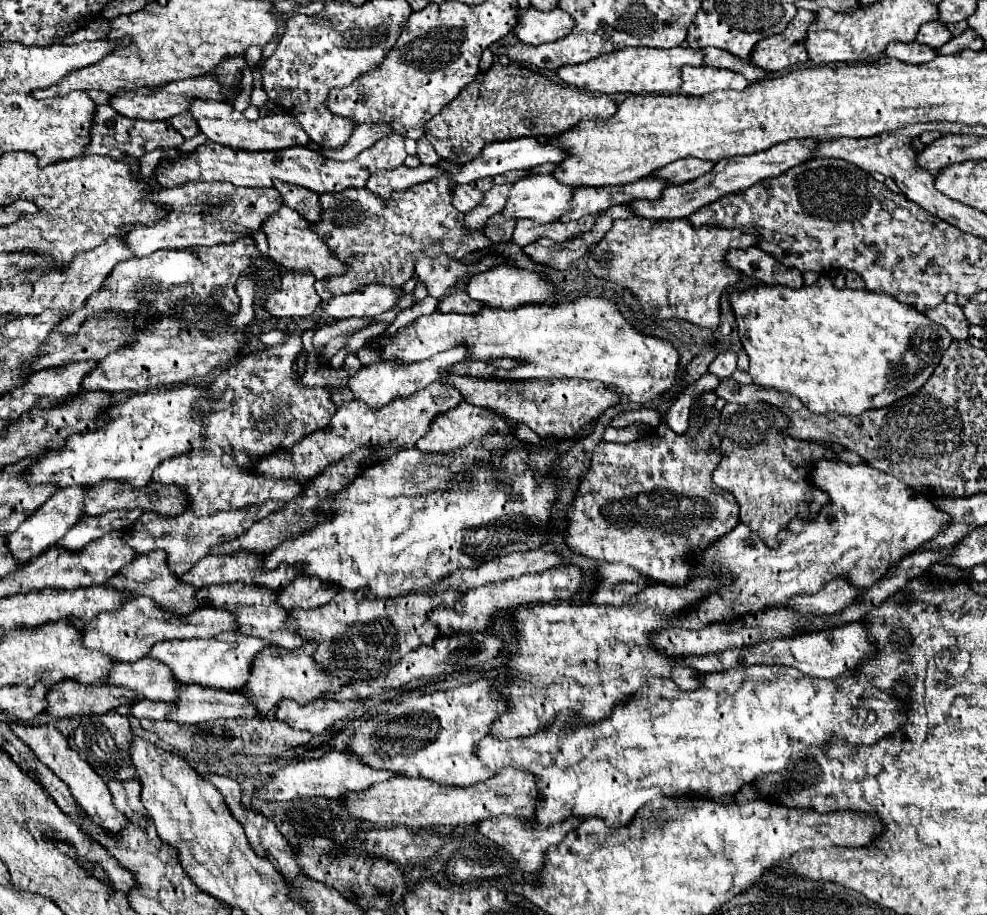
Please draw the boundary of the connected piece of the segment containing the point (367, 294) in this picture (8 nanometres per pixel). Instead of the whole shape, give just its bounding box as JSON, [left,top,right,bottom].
[321,286,401,320]

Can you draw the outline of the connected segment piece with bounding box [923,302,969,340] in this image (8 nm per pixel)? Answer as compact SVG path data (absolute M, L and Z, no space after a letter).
M941 302L937 306L931 306L931 308L925 308L923 312L929 320L945 326L949 330L949 334L959 340L959 338L967 338L967 330L969 330L969 322L965 320L961 308L957 304L947 304L947 302Z

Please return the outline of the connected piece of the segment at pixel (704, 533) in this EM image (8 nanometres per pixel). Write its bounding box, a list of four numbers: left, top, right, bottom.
[565,410,739,582]

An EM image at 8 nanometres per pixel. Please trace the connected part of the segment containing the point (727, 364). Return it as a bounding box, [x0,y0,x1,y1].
[709,352,737,378]

